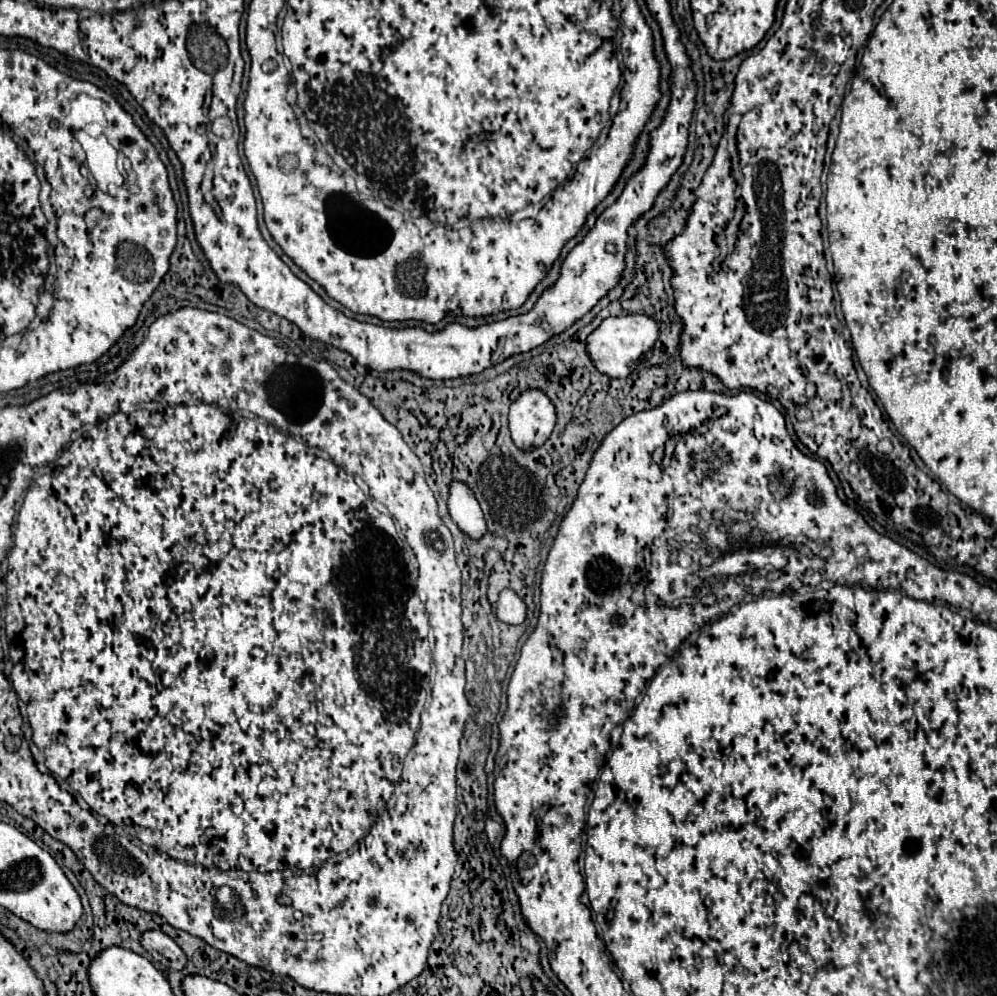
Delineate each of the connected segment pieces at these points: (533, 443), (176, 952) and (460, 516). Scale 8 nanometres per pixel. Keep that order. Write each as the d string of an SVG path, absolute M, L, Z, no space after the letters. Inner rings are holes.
M525 389L509 407L509 429L519 447L539 447L539 443L545 443L555 421L555 405L541 389Z
M145 931L141 935L141 945L155 961L159 961L163 967L169 967L173 971L181 971L187 963L181 947L163 931Z
M461 481L451 483L451 493L449 493L447 505L449 505L451 519L459 525L459 529L463 533L467 533L471 539L479 539L485 535L487 527L485 527L481 507L465 483L461 483Z

